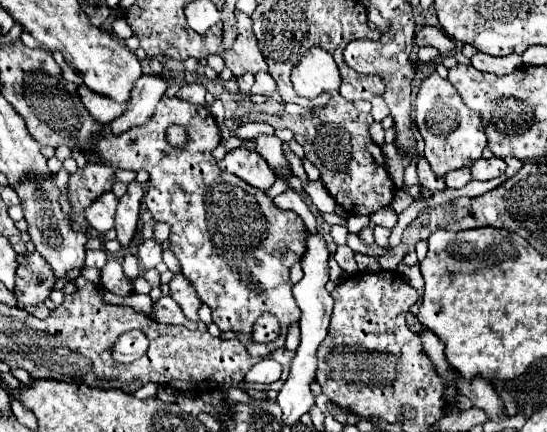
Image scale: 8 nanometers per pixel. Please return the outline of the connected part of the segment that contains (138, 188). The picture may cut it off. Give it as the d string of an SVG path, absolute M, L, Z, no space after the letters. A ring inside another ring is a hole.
M133 181L127 189L127 193L121 197L117 215L115 215L115 231L117 231L117 241L121 243L123 249L127 249L135 237L137 231L137 221L139 221L139 205L143 197L143 185Z

